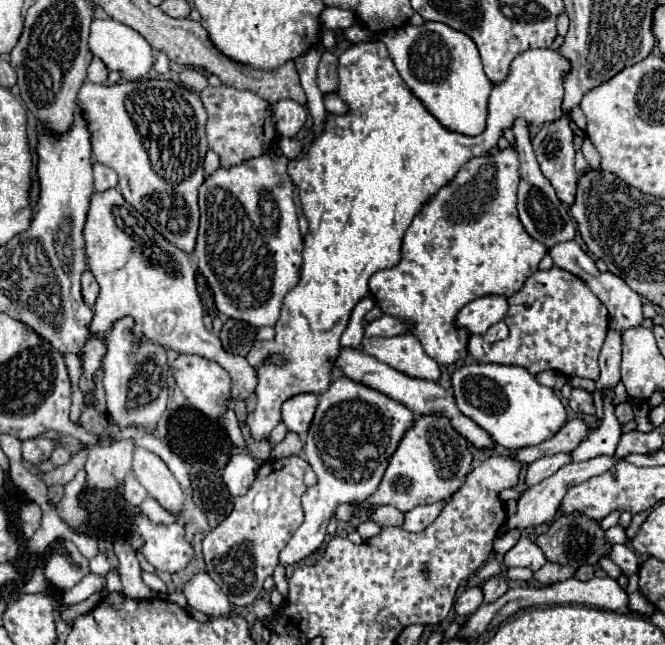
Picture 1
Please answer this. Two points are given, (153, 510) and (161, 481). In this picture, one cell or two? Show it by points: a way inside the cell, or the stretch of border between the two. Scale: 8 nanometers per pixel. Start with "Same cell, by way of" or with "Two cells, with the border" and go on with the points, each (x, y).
Two cells, with the border (149, 497), (154, 498), (169, 513), (180, 518)

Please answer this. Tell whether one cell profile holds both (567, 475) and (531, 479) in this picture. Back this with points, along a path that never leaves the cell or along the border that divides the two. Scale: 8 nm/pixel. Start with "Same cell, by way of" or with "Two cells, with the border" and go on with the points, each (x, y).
Two cells, with the border (528, 487), (538, 485), (542, 480), (555, 474), (562, 466), (573, 461)

